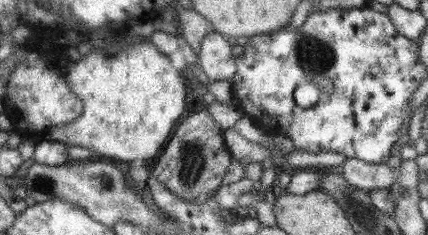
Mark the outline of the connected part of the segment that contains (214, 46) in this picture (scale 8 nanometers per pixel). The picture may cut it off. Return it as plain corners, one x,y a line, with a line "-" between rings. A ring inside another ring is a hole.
209,33
202,38
198,63
210,82
228,80
234,73
235,57
230,49
226,38
220,37
219,33

